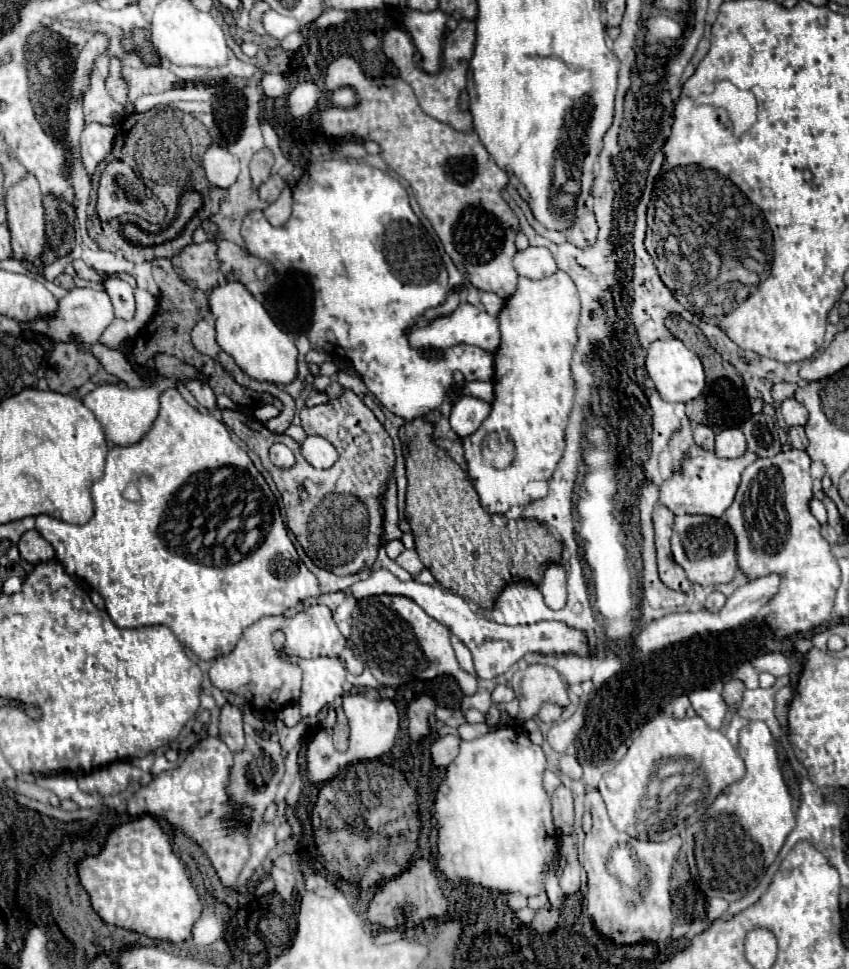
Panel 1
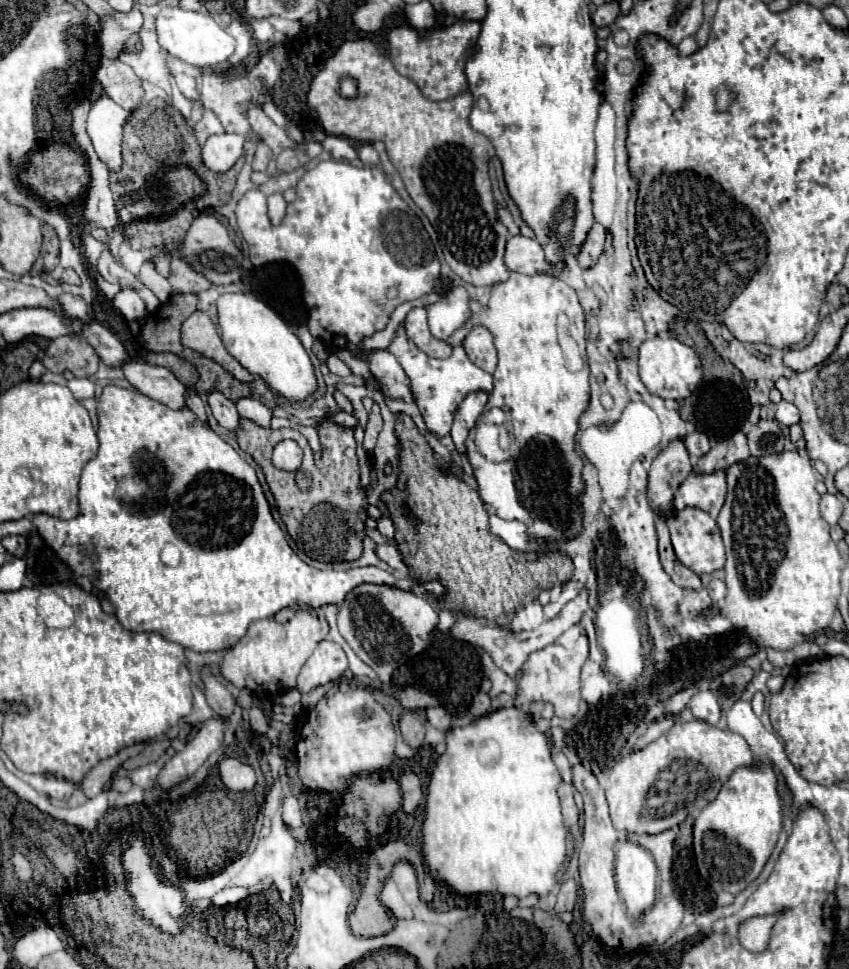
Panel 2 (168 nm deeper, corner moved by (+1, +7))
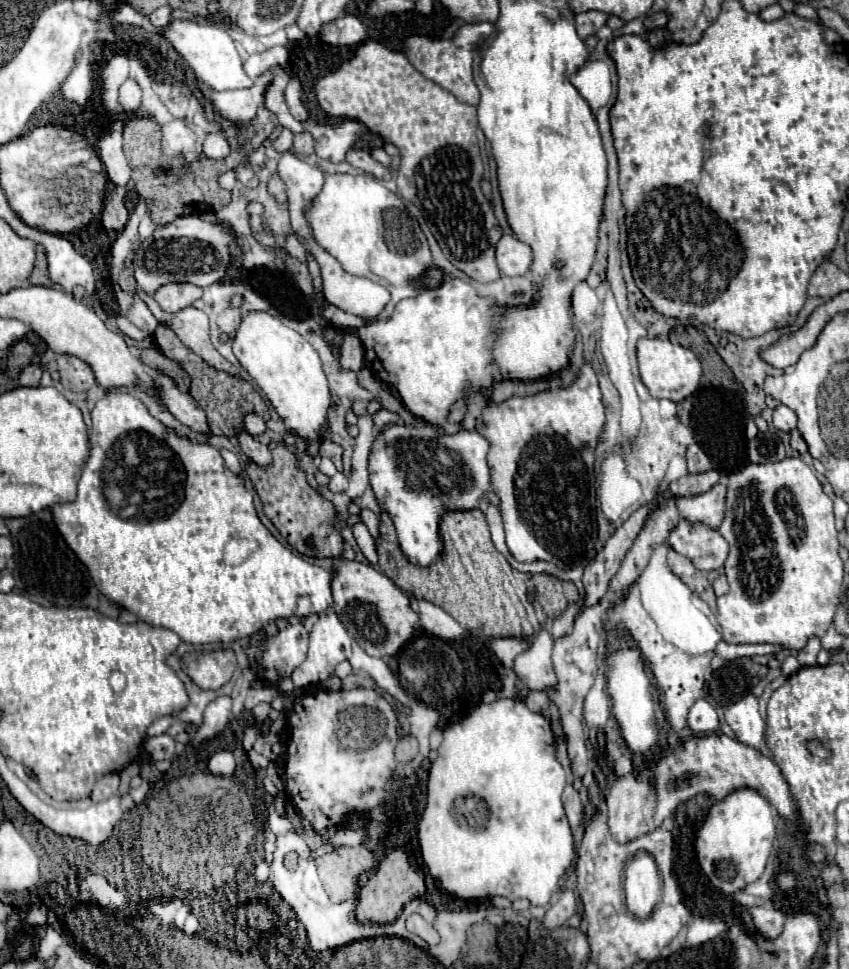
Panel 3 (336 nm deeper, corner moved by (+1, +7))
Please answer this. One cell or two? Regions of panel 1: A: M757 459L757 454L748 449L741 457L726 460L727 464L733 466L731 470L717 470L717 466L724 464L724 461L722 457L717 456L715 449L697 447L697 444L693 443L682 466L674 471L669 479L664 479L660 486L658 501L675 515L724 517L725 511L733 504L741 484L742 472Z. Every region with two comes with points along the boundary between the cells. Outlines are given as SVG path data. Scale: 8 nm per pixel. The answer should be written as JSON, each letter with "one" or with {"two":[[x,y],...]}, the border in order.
{"A":"one"}

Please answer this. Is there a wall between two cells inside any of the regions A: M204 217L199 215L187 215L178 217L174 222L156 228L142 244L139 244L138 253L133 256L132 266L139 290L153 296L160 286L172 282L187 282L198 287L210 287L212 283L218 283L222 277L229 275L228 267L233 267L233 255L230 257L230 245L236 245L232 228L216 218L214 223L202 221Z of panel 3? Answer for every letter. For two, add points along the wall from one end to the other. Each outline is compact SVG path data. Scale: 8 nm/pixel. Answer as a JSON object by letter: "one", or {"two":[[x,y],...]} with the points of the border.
{"A":"one"}

